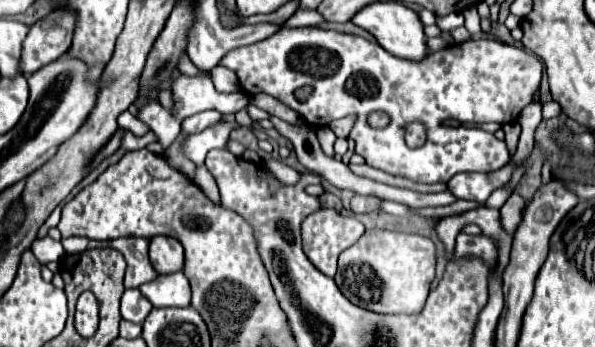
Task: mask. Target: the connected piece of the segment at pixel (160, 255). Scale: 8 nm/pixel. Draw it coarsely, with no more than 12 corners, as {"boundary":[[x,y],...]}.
{"boundary":[[172,236],[150,240],[158,274],[184,270],[184,248]]}

